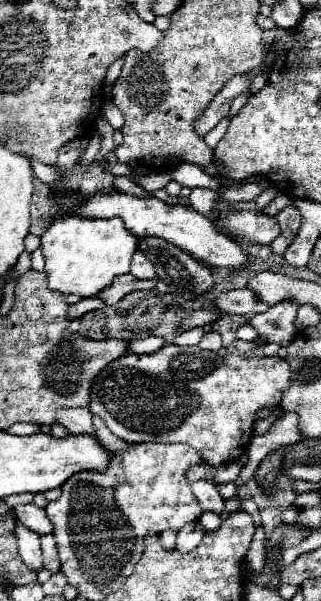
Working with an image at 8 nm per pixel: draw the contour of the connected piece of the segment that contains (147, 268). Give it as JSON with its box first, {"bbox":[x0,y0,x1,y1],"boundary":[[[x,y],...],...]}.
{"bbox":[131,253,155,279],"boundary":[[[135,253],[133,255],[133,263],[131,263],[131,275],[135,275],[137,279],[155,279],[155,269],[153,263],[143,255],[143,253]]]}

